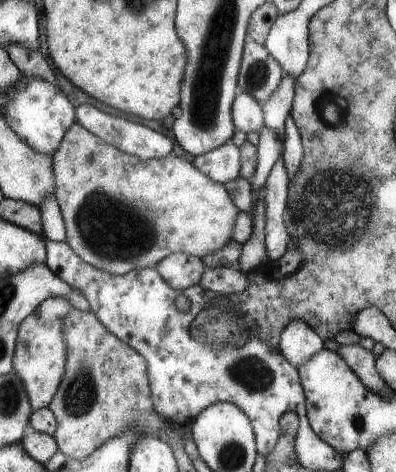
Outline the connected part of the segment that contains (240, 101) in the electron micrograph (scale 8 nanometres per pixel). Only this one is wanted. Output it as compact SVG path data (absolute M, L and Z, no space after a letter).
M238 92L233 103L233 124L236 130L259 132L264 125L262 104L256 101L249 93Z

